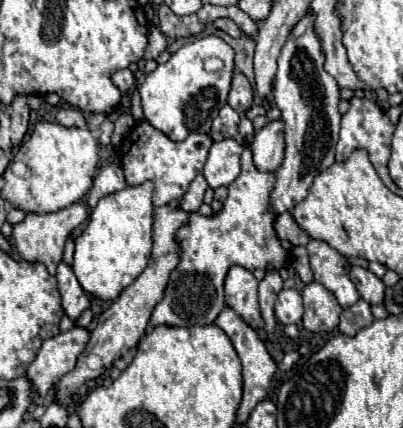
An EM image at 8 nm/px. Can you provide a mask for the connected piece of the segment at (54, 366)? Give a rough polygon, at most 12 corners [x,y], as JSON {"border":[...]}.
{"border":[[89,330],[45,340],[27,368],[33,390],[45,396],[75,368]]}

